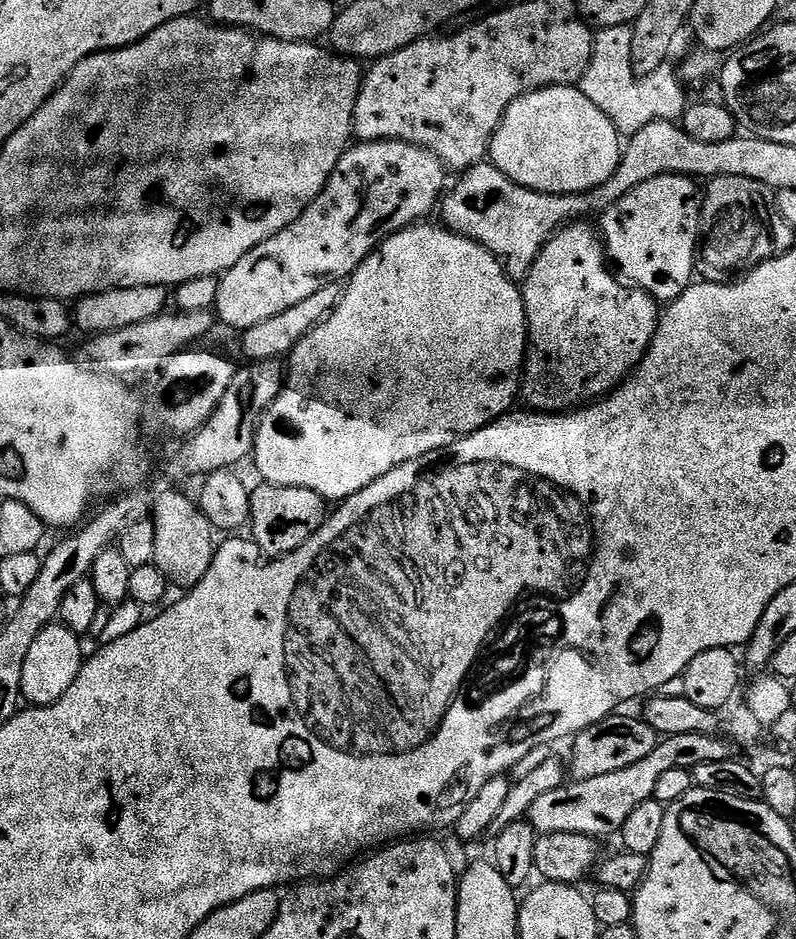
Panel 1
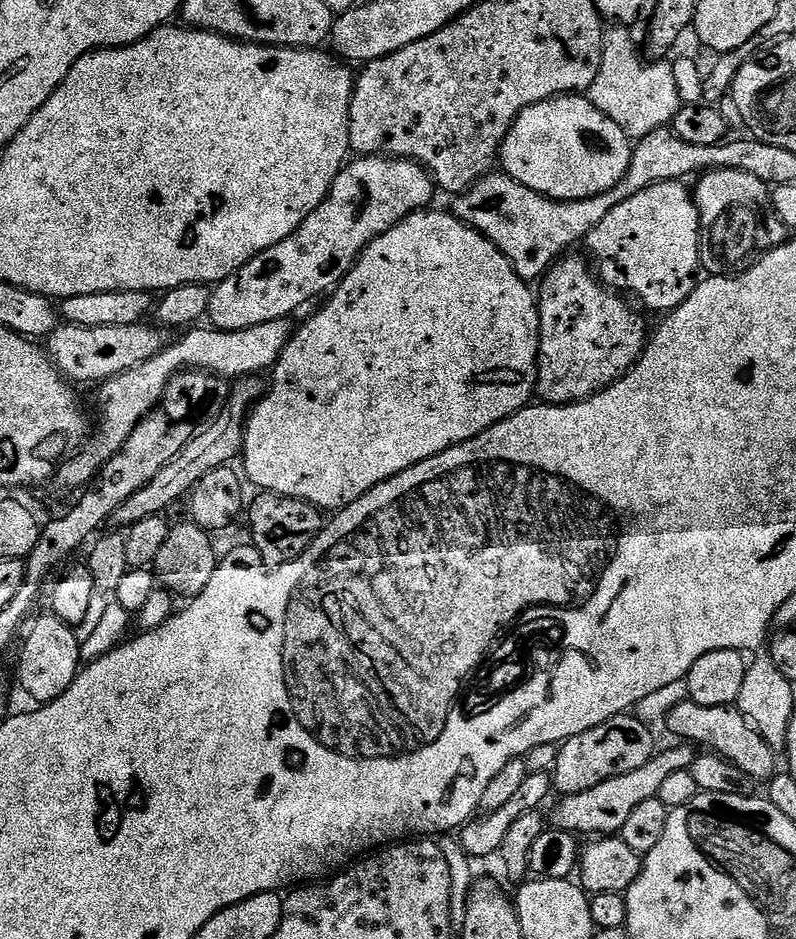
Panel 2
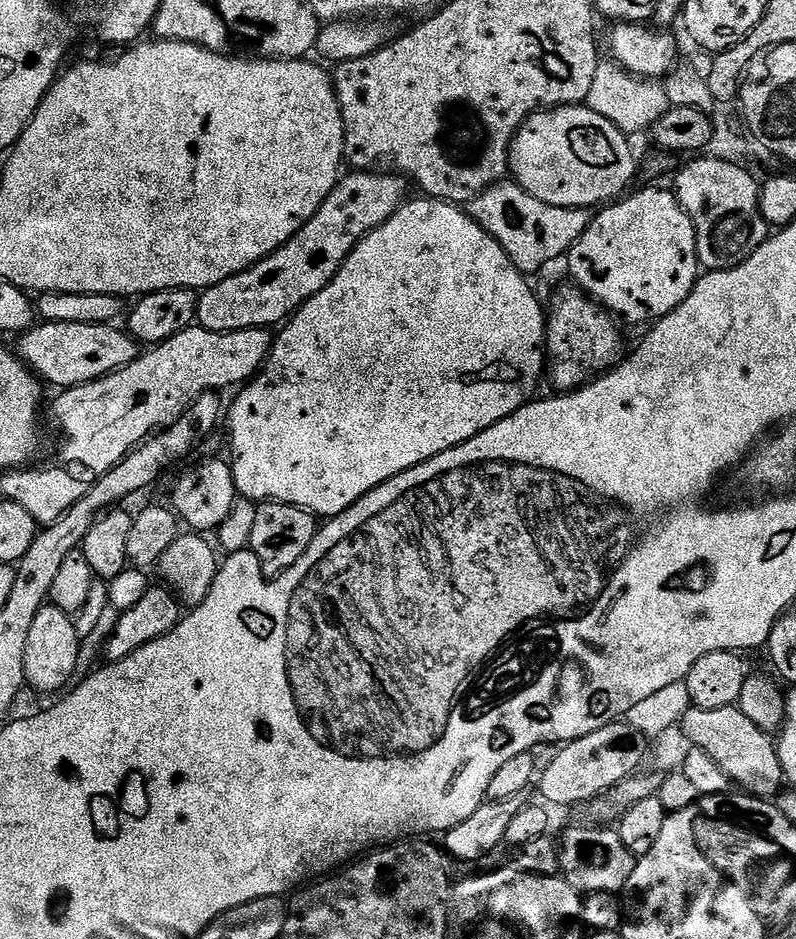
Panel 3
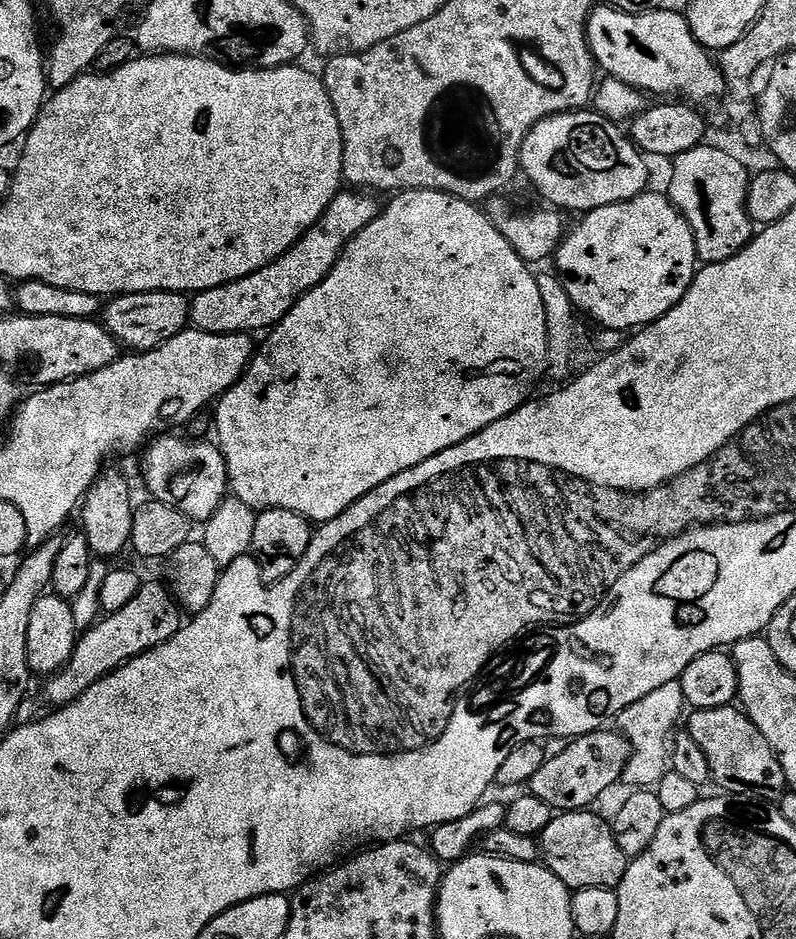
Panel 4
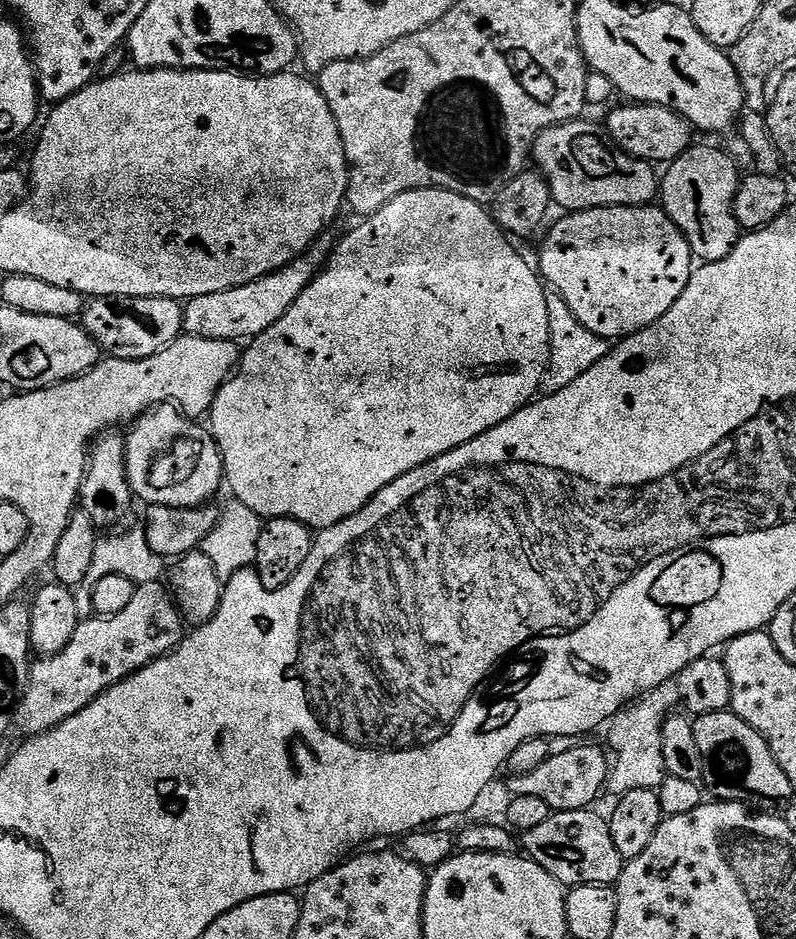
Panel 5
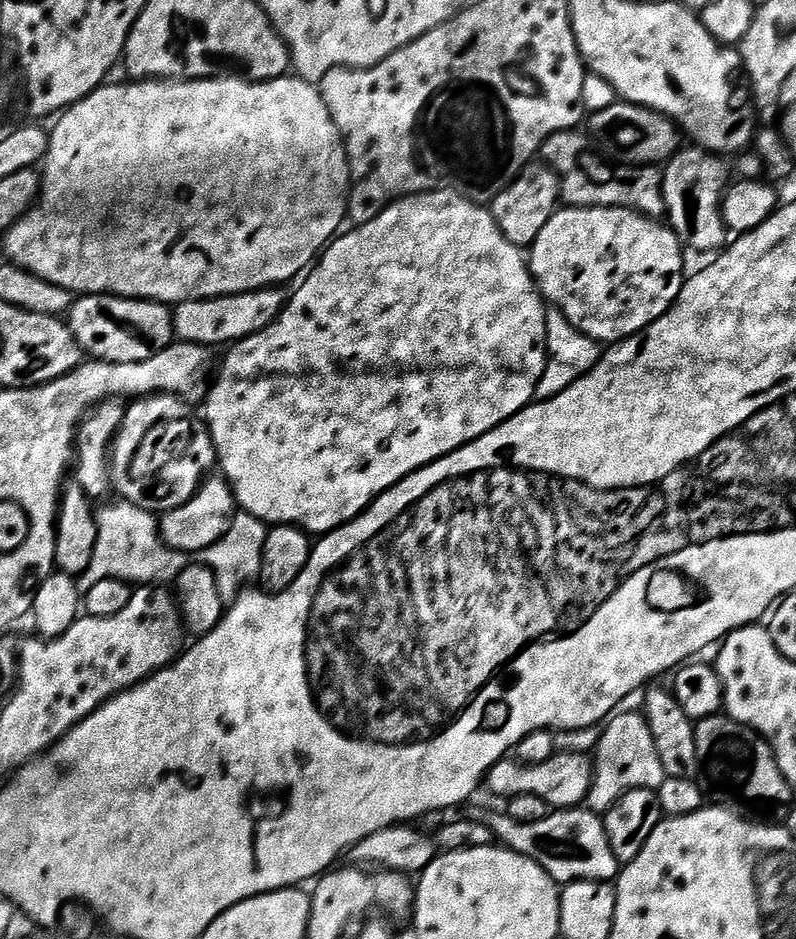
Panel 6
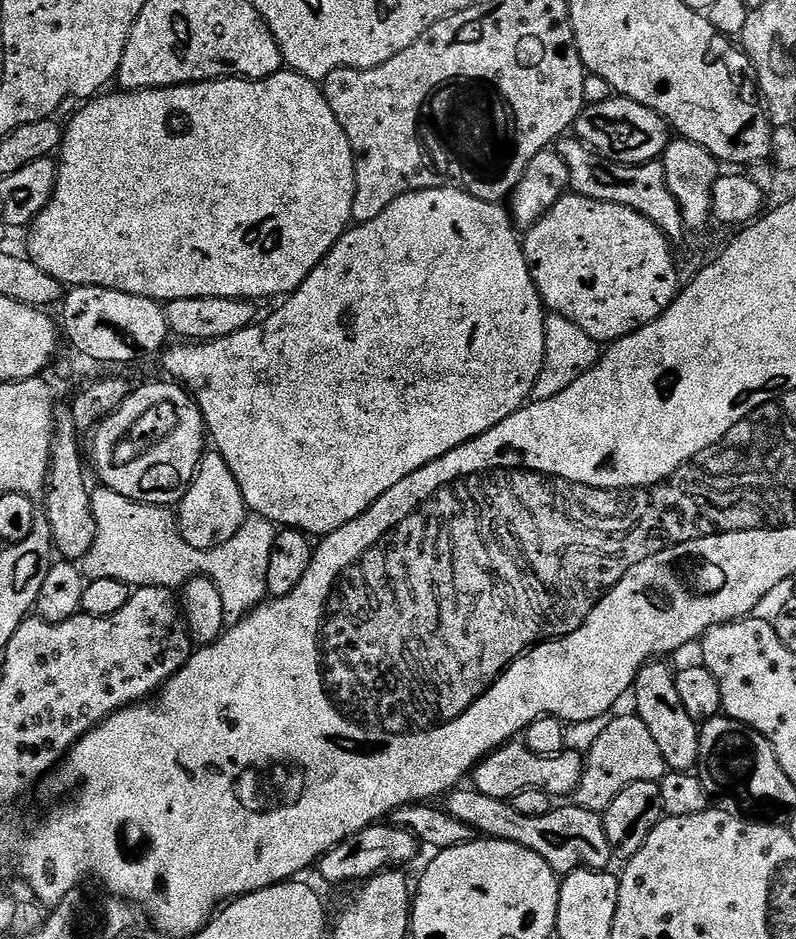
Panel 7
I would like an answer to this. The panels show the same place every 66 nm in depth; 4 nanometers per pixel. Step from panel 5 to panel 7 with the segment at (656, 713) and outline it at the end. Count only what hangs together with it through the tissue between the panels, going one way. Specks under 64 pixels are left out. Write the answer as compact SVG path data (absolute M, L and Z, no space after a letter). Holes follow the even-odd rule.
M635 714L617 715L584 756L582 782L578 782L574 793L575 807L603 814L610 802L614 802L614 798L626 790L626 786L634 786L634 782L659 782L668 771L662 753L642 718Z

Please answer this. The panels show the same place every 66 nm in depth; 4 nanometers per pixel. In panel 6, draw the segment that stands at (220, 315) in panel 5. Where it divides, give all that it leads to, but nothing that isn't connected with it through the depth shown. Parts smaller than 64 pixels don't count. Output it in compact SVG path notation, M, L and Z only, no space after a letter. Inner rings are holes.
M283 287L259 288L233 296L215 296L212 300L187 300L175 305L172 321L176 331L175 339L186 344L231 345L244 340L270 326L286 307L286 292Z

